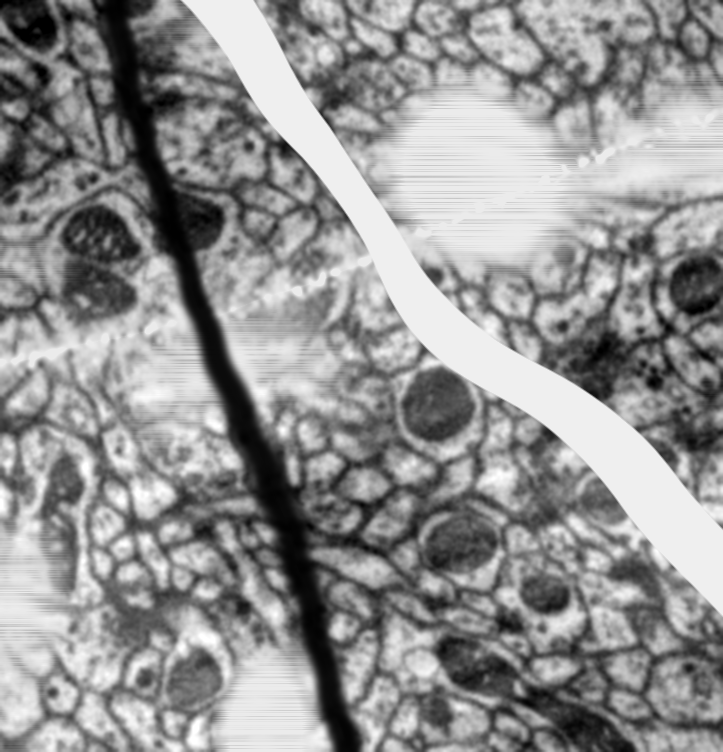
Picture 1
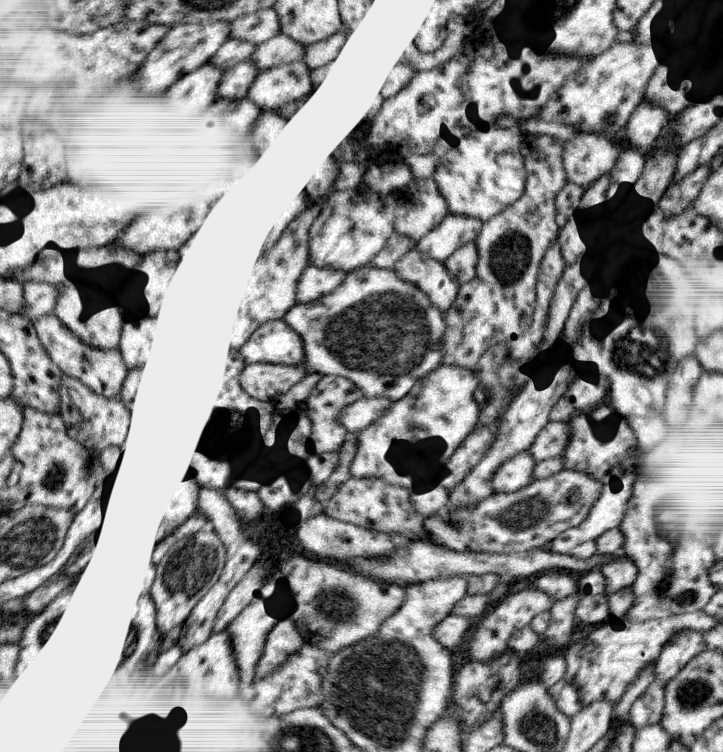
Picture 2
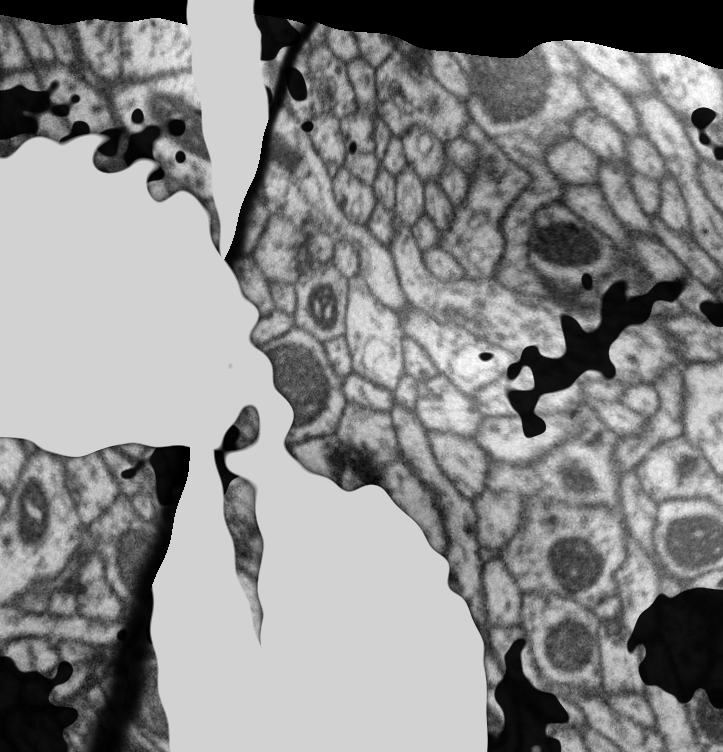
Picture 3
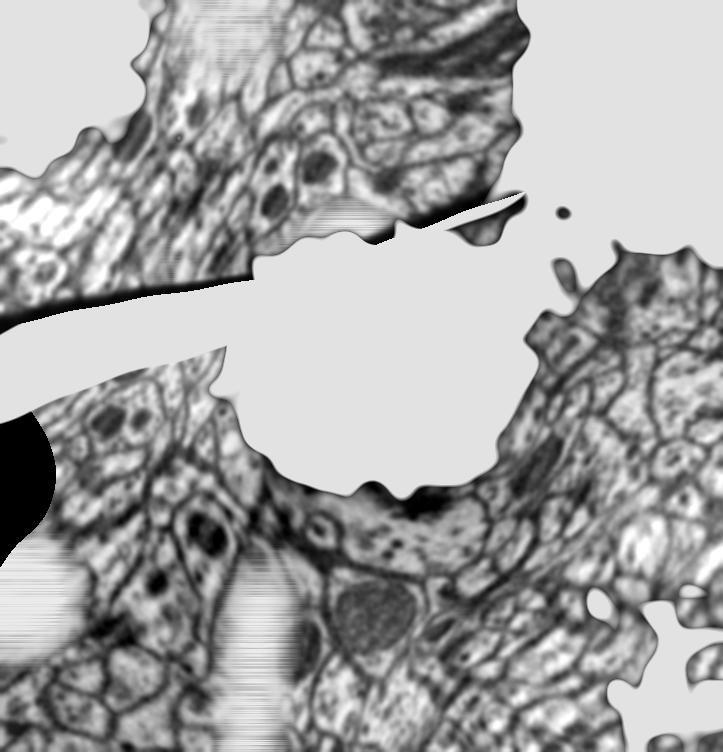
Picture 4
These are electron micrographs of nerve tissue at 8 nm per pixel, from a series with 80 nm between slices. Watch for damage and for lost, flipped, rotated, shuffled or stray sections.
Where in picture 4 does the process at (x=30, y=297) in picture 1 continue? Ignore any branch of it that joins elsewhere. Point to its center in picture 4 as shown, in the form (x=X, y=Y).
(x=707, y=340)

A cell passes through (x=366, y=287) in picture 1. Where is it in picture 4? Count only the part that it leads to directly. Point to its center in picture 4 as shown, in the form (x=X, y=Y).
(x=268, y=249)

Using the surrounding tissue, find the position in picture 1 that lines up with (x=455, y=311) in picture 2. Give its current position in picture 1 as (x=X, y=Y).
(x=260, y=267)

